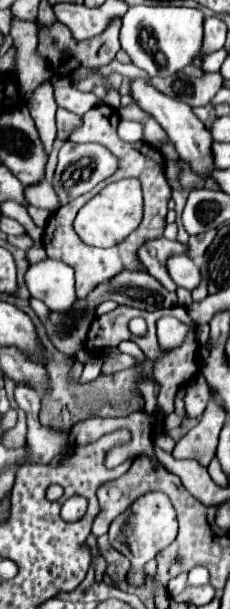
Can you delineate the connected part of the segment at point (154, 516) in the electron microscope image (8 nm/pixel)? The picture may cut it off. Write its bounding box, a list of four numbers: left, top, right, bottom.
[112,492,178,584]

